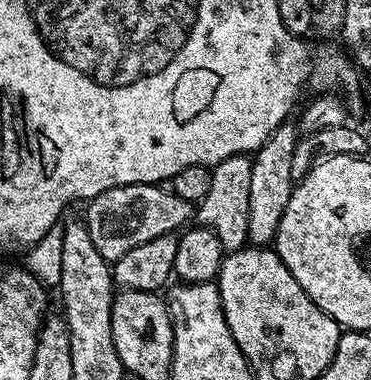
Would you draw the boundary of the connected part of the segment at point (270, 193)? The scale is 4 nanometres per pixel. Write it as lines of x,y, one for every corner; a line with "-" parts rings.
287,123
279,127
269,139
258,148
252,157
252,184
248,198
248,235
247,242
254,247
266,247
271,244
280,227
280,219
284,219
284,207
288,207
288,199
292,195
295,182
292,179
292,157
298,146
300,134
297,124

